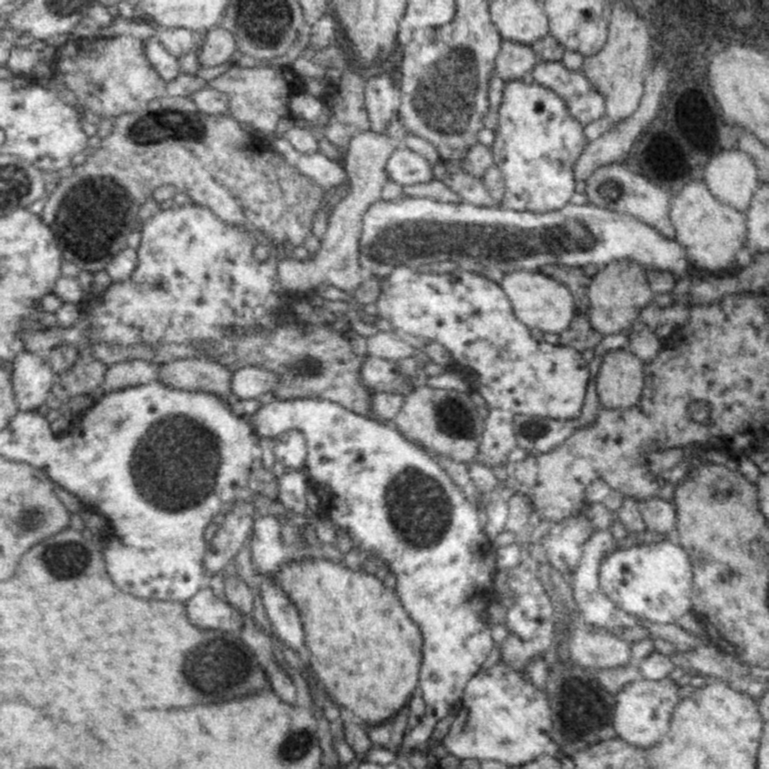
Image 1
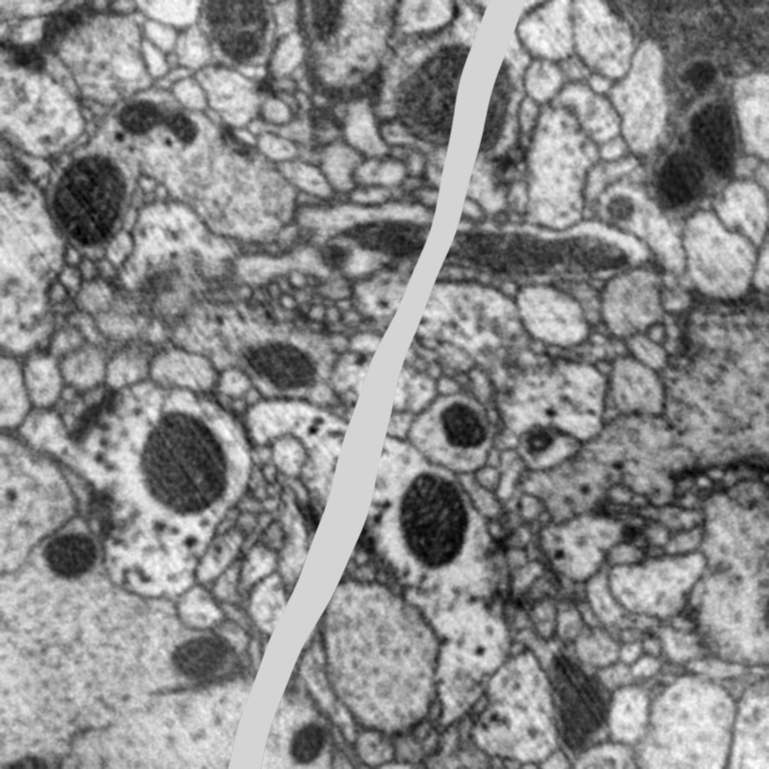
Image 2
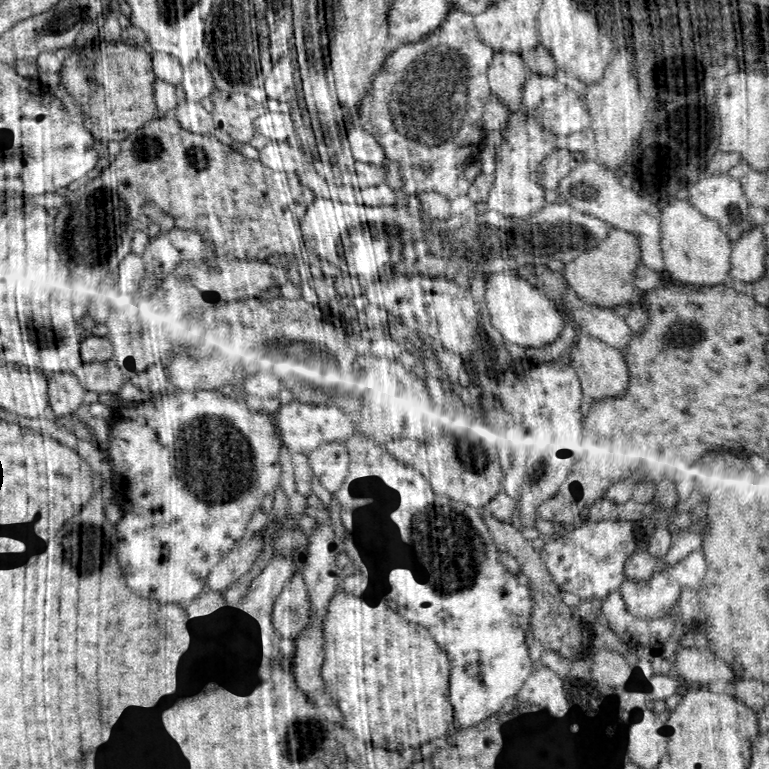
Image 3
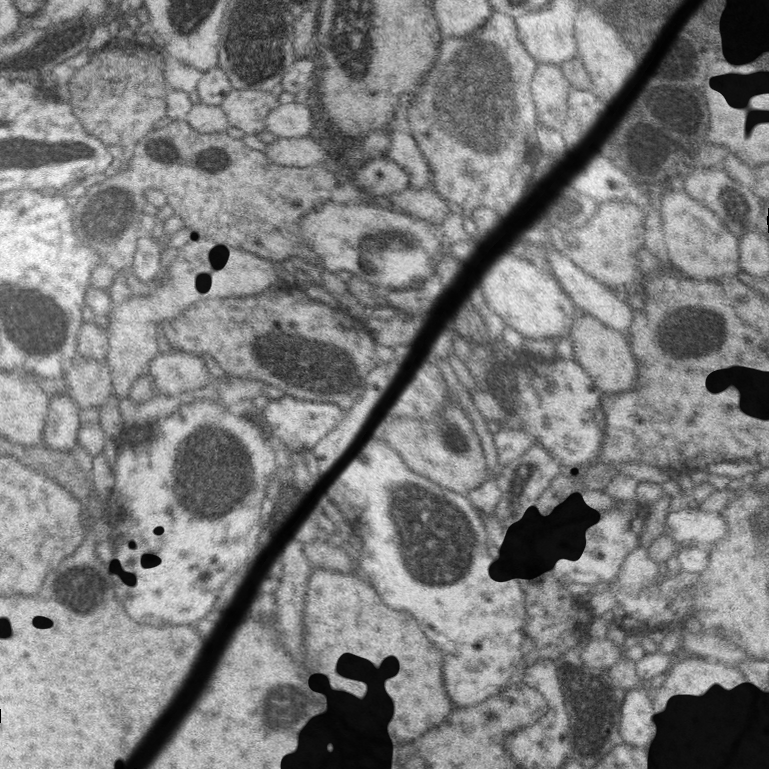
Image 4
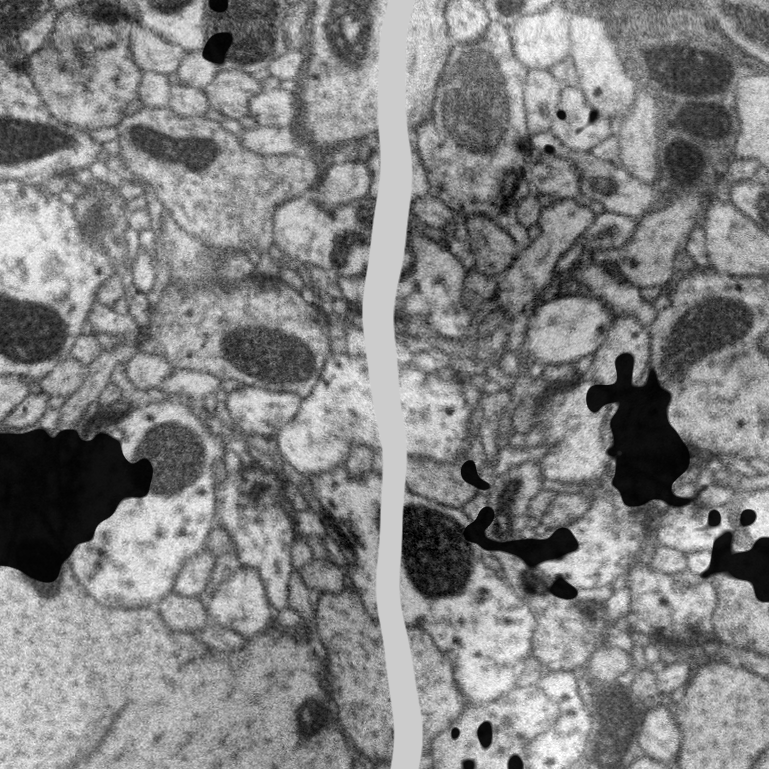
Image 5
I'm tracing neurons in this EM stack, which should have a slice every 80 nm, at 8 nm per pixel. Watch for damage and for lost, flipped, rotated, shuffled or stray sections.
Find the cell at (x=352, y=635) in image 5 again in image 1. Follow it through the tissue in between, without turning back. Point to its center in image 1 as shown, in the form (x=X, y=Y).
(x=360, y=644)

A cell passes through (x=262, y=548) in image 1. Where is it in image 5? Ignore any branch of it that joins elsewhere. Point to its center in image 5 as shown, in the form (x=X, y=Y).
(x=243, y=604)

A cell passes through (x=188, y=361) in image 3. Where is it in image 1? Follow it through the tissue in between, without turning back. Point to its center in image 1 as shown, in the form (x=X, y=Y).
(x=193, y=374)

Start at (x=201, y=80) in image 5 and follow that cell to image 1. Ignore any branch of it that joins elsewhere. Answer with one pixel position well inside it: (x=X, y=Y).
(x=219, y=47)

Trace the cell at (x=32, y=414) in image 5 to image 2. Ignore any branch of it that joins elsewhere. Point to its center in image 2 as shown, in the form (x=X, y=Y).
(x=43, y=377)

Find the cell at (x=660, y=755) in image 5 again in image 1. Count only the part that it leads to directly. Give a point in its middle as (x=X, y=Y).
(x=644, y=708)

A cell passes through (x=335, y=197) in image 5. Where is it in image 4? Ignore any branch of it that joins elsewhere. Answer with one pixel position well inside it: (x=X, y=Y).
(x=382, y=178)

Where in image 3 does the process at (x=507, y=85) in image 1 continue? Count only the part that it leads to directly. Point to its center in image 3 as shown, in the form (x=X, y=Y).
(x=512, y=194)

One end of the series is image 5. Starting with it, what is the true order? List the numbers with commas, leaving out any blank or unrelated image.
5, 4, 3, 2, 1

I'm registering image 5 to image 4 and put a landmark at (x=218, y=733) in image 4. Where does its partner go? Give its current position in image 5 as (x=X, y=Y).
(x=251, y=754)

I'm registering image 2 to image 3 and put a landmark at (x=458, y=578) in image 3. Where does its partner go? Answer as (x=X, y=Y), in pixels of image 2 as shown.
(x=445, y=554)

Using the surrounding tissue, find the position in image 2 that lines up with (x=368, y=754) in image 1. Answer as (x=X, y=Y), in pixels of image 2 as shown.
(x=379, y=755)

